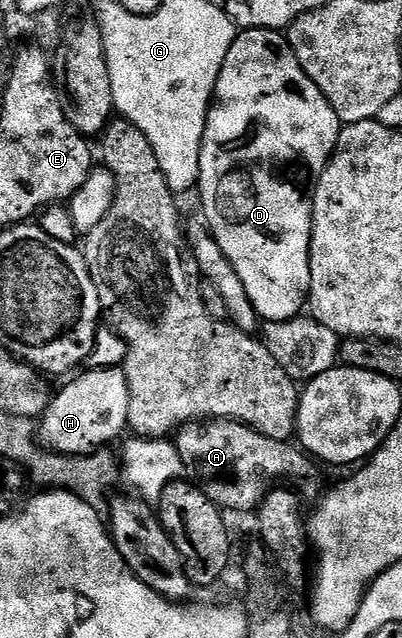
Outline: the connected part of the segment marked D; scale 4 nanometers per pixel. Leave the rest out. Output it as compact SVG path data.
M247 28L235 35L232 46L225 49L220 66L220 78L214 87L214 99L210 113L206 115L204 138L200 150L200 178L196 189L202 195L202 212L205 223L216 238L220 250L232 262L236 274L240 274L240 282L244 282L244 290L248 290L248 298L252 298L252 306L258 311L263 321L272 323L284 322L297 317L307 307L310 294L310 235L312 234L312 214L314 213L314 191L318 180L324 174L334 148L338 144L340 121L328 98L320 94L316 82L304 74L296 54L292 50L289 39L281 31L272 28Z

